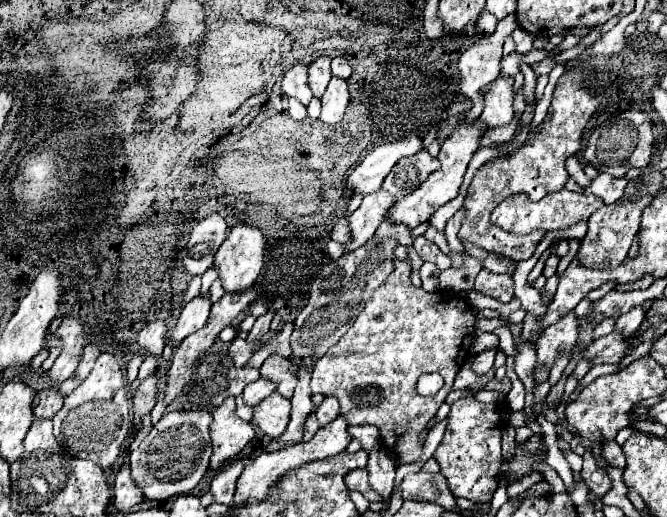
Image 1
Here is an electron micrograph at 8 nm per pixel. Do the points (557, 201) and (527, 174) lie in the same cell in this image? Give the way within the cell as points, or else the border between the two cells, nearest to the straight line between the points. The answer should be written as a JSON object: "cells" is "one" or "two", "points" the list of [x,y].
{"cells":"two","points":[[491,215],[494,208],[511,195],[525,194],[531,202],[539,202],[544,196],[565,188]]}

